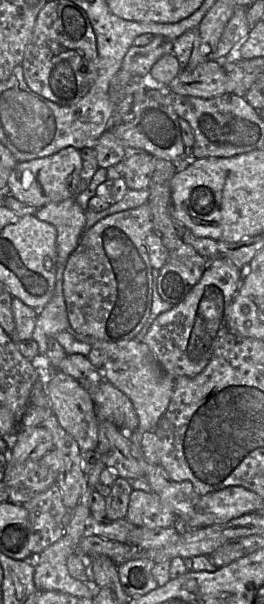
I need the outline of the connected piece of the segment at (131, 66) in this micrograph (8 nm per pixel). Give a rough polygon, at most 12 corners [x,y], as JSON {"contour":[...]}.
{"contour":[[158,35],[146,46],[131,46],[121,69],[149,75],[172,41]]}

